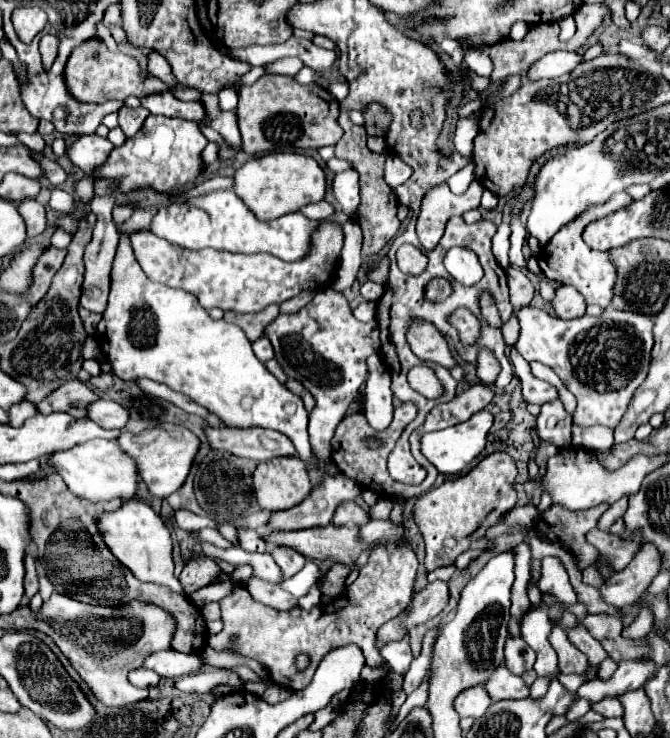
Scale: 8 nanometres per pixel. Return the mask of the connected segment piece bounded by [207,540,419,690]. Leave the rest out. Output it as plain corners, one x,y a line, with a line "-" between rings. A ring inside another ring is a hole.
381,540
381,542
383,546
373,550
367,564
359,570
357,580
343,596
335,598
335,602
331,604
319,604
309,612
299,606
285,612
263,606
251,598
245,586
243,588
235,586
233,594
221,600
221,612
225,622
223,630
216,635
209,635
207,644
215,650
224,651
233,648
233,644
230,646
230,638
235,636
237,640
234,650
237,654
249,656
265,664
271,680
291,690
301,690
309,686
323,656
339,646
357,644
365,656
367,666
371,668
385,666
375,646
375,634
381,628
381,624
395,618
411,602
413,578
419,562
411,548
407,546
393,548
393,540
-
297,646
301,646
301,650
307,652
310,658
309,666
301,672
293,668

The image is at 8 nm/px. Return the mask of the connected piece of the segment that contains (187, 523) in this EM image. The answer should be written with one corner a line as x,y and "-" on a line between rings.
177,510
175,512
175,522
177,526
181,526
183,530
191,532
191,530
199,530
199,528
205,528
205,526
211,526
217,530
219,522
215,518
207,518
207,516
195,516
193,512
187,512
187,510

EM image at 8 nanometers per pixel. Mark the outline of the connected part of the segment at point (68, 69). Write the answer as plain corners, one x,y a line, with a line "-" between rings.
97,38
79,44
71,52
65,64
65,86
67,86
67,92
77,102
91,102
91,104
103,104
107,100
125,102
129,96
143,98
147,94
159,94
169,90
169,86
159,78
141,78
137,60
127,58
121,52
107,50
103,42
97,42

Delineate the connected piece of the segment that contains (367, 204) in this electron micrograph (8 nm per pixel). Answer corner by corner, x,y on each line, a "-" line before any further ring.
347,114
339,116
339,126
343,128
343,138
335,146
335,156
349,160
361,176
361,208
359,224
363,228
363,258
371,258
399,232
401,222
397,220
397,196
383,180
383,164
387,154
375,154
367,148
367,132
363,126
355,126

